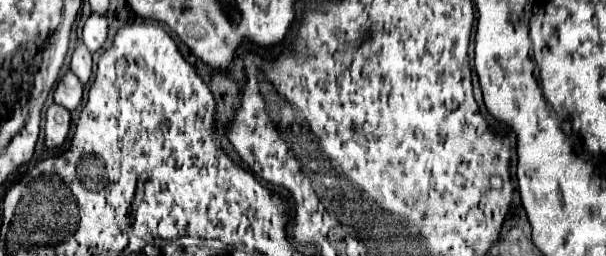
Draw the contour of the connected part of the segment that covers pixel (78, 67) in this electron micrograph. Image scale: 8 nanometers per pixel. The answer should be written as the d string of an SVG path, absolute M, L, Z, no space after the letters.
M78 45L74 55L72 55L72 63L70 63L72 73L80 79L82 85L88 83L90 75L92 75L92 55L88 55L88 49L84 45Z

